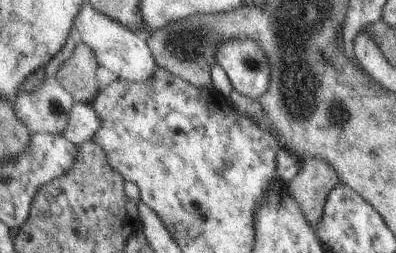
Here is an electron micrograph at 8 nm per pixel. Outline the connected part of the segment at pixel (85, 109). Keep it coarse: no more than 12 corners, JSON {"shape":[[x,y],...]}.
{"shape":[[75,103],[63,136],[79,145],[103,119],[92,103]]}

